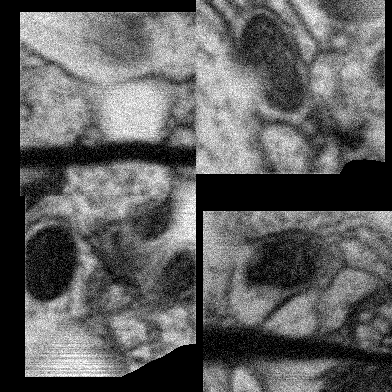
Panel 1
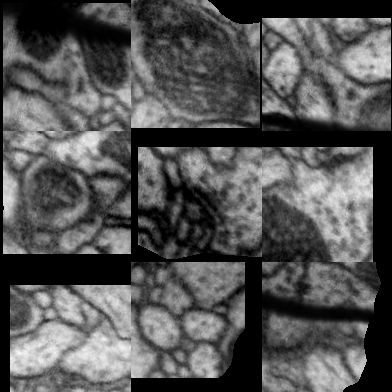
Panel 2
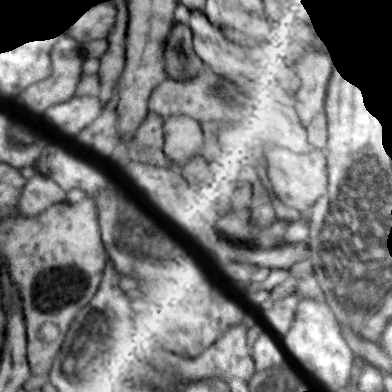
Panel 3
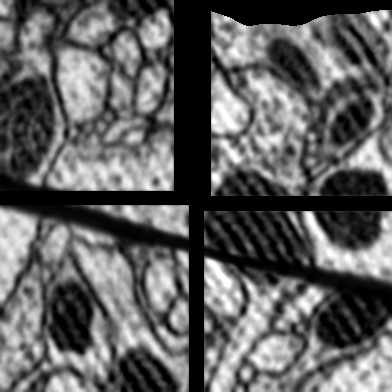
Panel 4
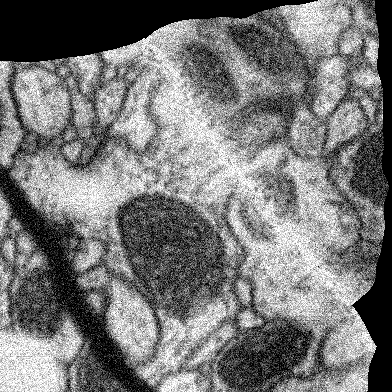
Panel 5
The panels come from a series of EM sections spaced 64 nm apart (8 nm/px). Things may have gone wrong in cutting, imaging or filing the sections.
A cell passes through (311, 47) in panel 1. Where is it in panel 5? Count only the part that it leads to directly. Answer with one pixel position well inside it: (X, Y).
(247, 321)

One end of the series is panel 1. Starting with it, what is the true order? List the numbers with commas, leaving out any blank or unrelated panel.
1, 5, 4, 2, 3

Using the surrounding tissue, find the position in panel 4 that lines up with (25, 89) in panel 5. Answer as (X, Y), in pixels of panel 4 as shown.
(70, 79)

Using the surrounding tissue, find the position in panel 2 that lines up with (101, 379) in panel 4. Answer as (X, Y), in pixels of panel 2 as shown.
(71, 149)

